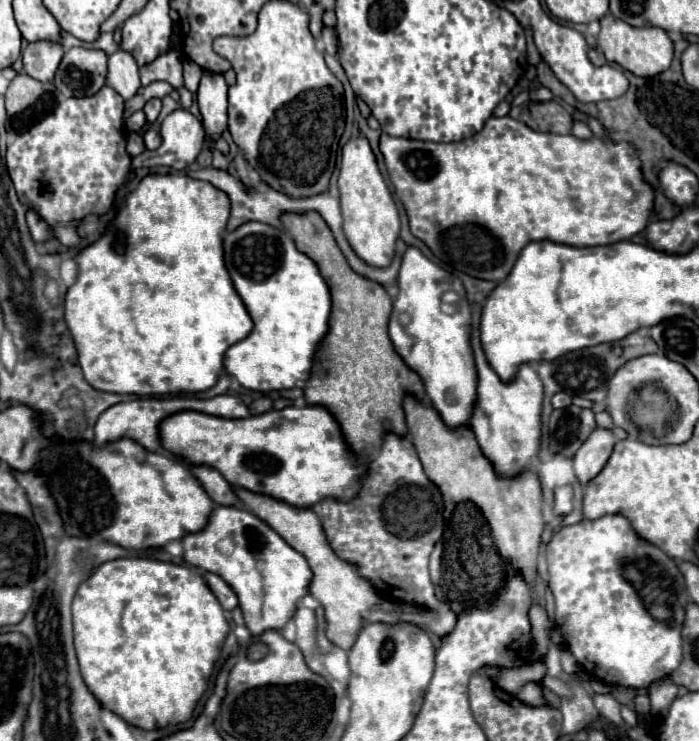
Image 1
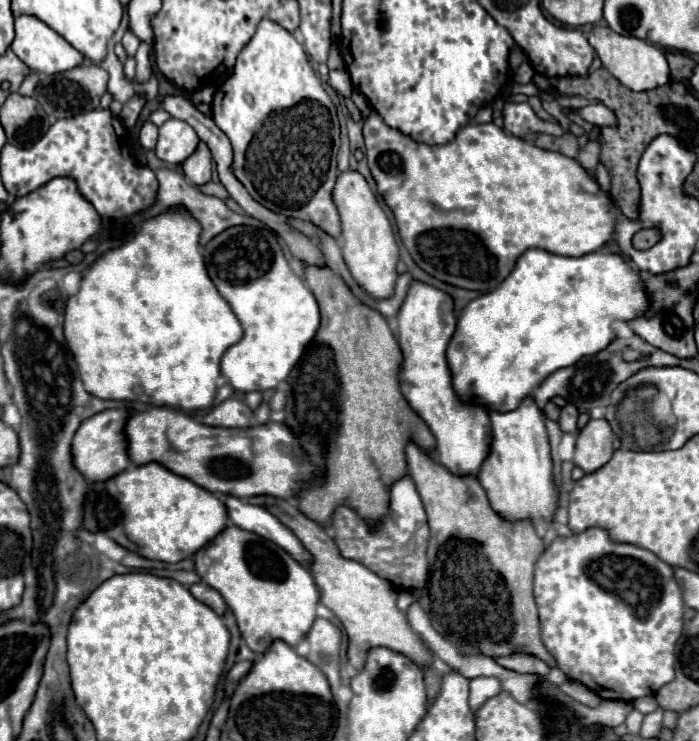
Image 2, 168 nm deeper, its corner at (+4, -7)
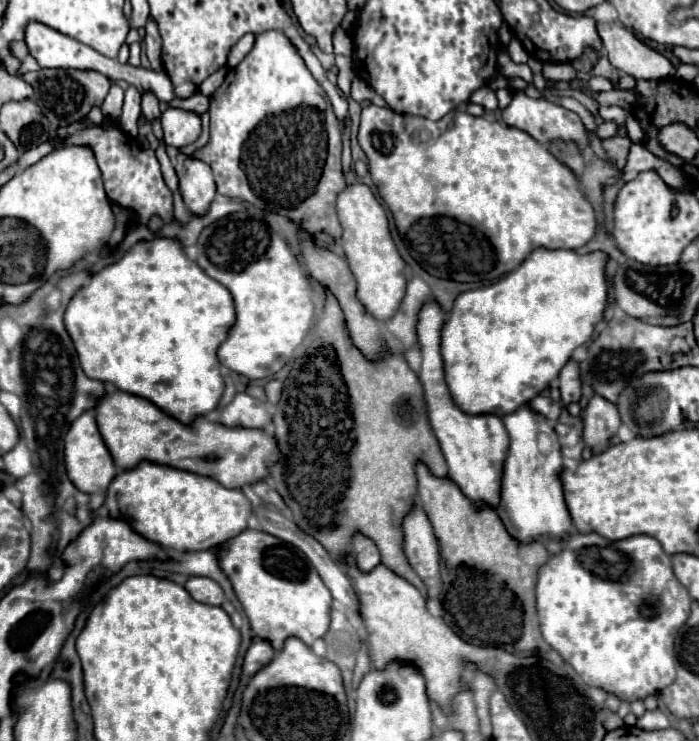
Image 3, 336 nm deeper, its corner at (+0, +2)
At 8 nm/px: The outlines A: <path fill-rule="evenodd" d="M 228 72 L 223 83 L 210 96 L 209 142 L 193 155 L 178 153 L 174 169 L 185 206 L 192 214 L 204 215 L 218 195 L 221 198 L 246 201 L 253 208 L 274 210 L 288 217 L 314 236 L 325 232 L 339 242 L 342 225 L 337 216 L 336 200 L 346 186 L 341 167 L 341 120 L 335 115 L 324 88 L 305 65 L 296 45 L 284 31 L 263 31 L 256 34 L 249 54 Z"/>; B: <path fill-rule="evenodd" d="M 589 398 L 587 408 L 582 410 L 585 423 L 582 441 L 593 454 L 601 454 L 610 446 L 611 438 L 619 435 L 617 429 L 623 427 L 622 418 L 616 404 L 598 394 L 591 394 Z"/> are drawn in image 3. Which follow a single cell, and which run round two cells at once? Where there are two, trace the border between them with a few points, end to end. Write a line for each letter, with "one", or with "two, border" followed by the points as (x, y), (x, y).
A: two, border (192, 155), (204, 161), (210, 167), (218, 194)
B: one

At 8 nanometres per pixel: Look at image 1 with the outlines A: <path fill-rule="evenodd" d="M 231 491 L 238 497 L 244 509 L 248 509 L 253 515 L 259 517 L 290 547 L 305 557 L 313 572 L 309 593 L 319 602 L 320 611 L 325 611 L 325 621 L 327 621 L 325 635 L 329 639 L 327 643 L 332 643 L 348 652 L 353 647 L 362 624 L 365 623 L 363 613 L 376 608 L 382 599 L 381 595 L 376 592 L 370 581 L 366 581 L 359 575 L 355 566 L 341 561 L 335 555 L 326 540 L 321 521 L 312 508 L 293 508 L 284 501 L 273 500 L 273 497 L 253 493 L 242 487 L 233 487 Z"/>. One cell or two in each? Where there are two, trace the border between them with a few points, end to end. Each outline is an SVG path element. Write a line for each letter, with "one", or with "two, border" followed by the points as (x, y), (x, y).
A: one

